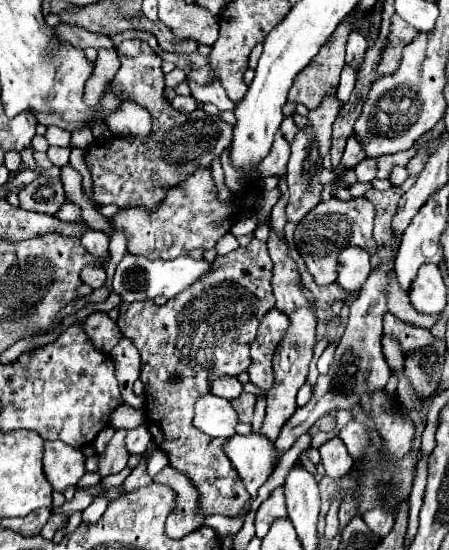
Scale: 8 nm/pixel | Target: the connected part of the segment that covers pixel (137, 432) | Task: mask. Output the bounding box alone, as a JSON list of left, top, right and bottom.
[126,424,152,454]

